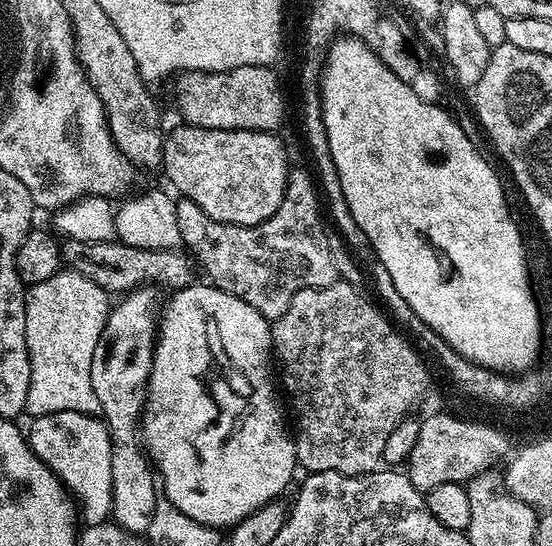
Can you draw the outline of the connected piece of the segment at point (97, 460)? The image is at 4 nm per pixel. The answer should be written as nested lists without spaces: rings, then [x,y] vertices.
[[[54,412],[34,417],[30,422],[27,443],[72,497],[77,498],[82,523],[106,521],[111,515],[111,433],[106,423],[98,415],[86,416],[80,412]]]

